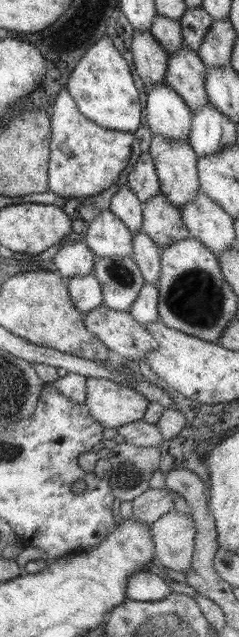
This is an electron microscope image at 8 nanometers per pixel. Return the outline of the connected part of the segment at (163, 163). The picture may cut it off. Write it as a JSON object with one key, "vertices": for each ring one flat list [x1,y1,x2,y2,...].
{"vertices":[[162,135,152,136,149,152,161,183,161,193,170,204,183,209,201,191,197,167,199,155,194,151,189,140,174,140]]}

